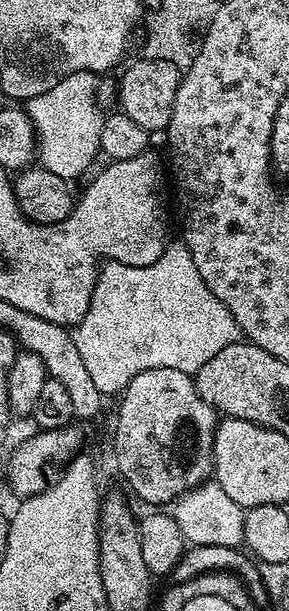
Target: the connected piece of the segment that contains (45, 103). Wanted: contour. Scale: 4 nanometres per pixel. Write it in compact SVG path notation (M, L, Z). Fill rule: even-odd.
M91 70L72 72L47 92L27 99L24 109L33 122L38 140L39 163L66 181L84 173L99 155L103 111L95 98L96 76Z

